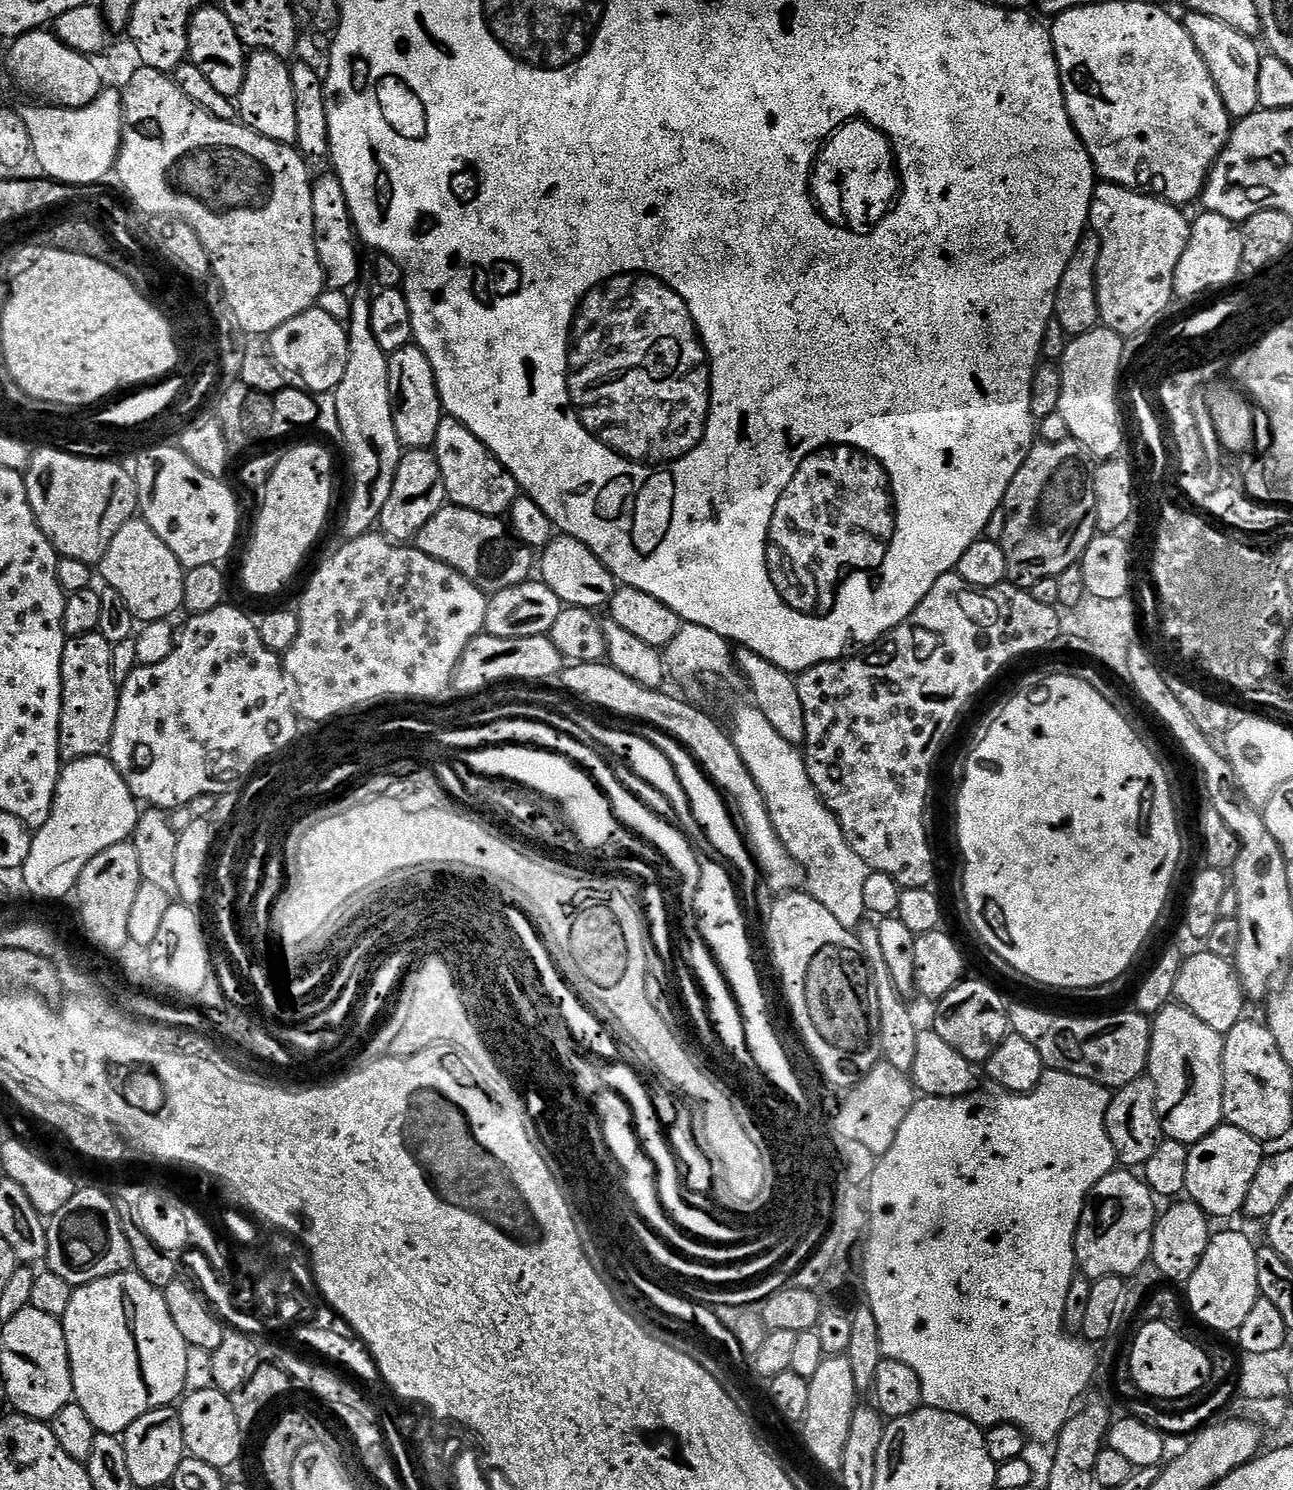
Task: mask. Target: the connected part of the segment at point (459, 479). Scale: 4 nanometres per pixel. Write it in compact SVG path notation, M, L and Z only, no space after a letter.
M445 415L438 426L434 451L438 466L442 466L442 482L448 500L455 507L497 518L507 517L518 495L516 480L469 428L462 426L462 422L454 417Z

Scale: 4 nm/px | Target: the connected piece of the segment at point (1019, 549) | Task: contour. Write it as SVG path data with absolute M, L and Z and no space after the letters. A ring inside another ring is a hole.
M1071 438L1053 444L1033 443L1026 462L1018 474L1014 474L1014 482L1010 482L1006 490L1002 507L1006 514L1006 530L998 543L1006 554L1007 583L1030 590L1046 578L1056 578L1066 569L1077 567L1086 546L1090 546L1098 534L1092 453Z

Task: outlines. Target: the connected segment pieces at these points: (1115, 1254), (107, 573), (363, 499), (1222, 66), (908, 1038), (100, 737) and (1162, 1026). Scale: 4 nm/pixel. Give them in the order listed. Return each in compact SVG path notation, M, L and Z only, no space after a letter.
M1113 1170L1094 1186L1076 1227L1076 1266L1089 1280L1107 1276L1132 1278L1149 1263L1152 1231L1158 1215L1157 1197L1132 1170Z
M133 518L126 522L126 526L122 526L122 530L118 530L118 534L114 534L114 542L110 542L110 550L106 550L104 559L100 561L98 565L98 572L104 575L104 584L107 587L118 590L118 594L122 594L122 598L125 599L126 604L130 606L130 610L136 615L137 621L149 624L155 620L167 620L175 617L175 612L178 613L184 607L184 573L186 569L178 562L178 558L174 558L174 554L170 550L170 546L166 546L166 542L162 542L162 538L158 538L158 534L154 534L154 530L150 530L150 526L143 518Z
M357 291L351 297L352 319L347 321L348 357L342 382L338 382L336 399L336 424L352 463L352 492L344 518L345 539L364 536L378 523L382 508L393 493L394 474L398 474L398 462L402 455L402 445L394 430L394 414L390 402L389 353L378 346L374 339L374 326L370 306L372 296Z
M1188 12L1183 21L1190 38L1194 38L1194 46L1198 46L1198 54L1202 54L1202 62L1206 62L1214 78L1214 86L1218 86L1218 94L1222 94L1229 116L1243 118L1258 111L1258 66L1262 52L1256 49L1257 41L1226 26L1226 22L1218 22L1218 18L1210 18L1210 14Z
M865 922L860 925L858 935L860 938L860 953L864 955L864 963L868 965L868 971L872 977L872 990L874 1003L878 1010L878 1026L880 1027L880 1054L883 1063L894 1066L898 1070L911 1073L914 1066L914 1058L918 1047L918 1034L921 1025L916 1025L912 1012L908 1009L909 1001L899 992L891 977L890 967L886 966L885 955L881 949L877 925Z
M99 630L81 636L69 636L64 642L62 654L62 718L60 719L60 758L69 762L87 756L107 753L108 743L114 734L114 722L118 718L120 690L111 670L113 644L102 638Z
M1175 1002L1155 1014L1147 1075L1154 1082L1160 1130L1167 1139L1191 1146L1220 1127L1224 1120L1224 1036L1218 1030L1210 1030L1202 1018Z

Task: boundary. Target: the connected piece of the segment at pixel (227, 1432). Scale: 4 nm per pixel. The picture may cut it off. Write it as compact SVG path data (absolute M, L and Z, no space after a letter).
M214 1387L190 1392L179 1401L178 1407L187 1455L221 1470L228 1470L231 1464L239 1462L244 1452L246 1432L240 1428L238 1414L235 1413L229 1393L220 1392Z

